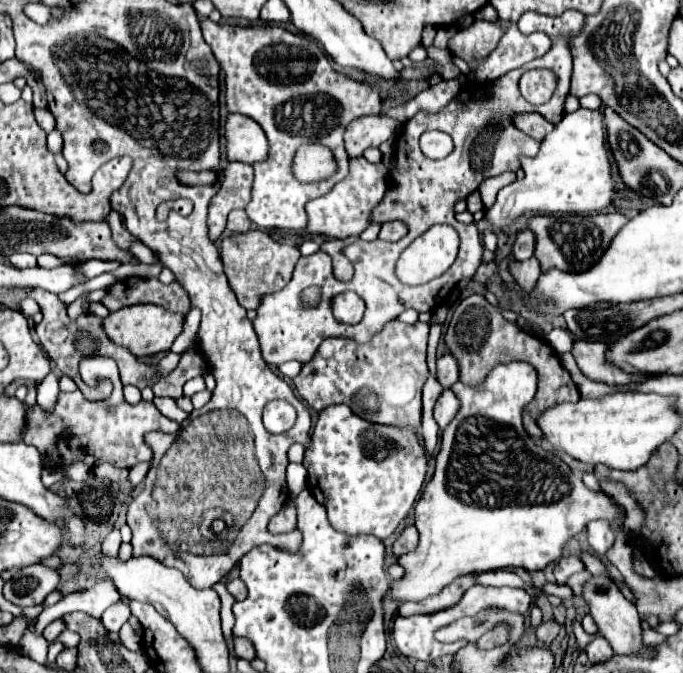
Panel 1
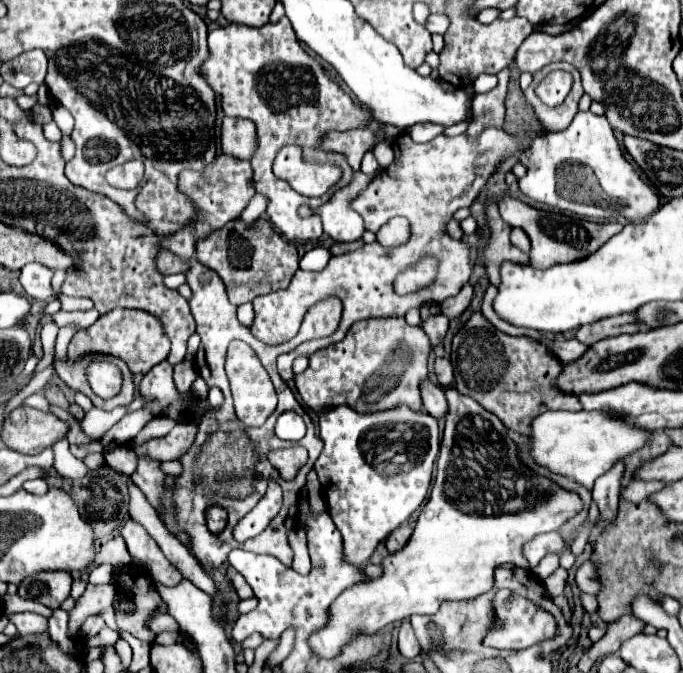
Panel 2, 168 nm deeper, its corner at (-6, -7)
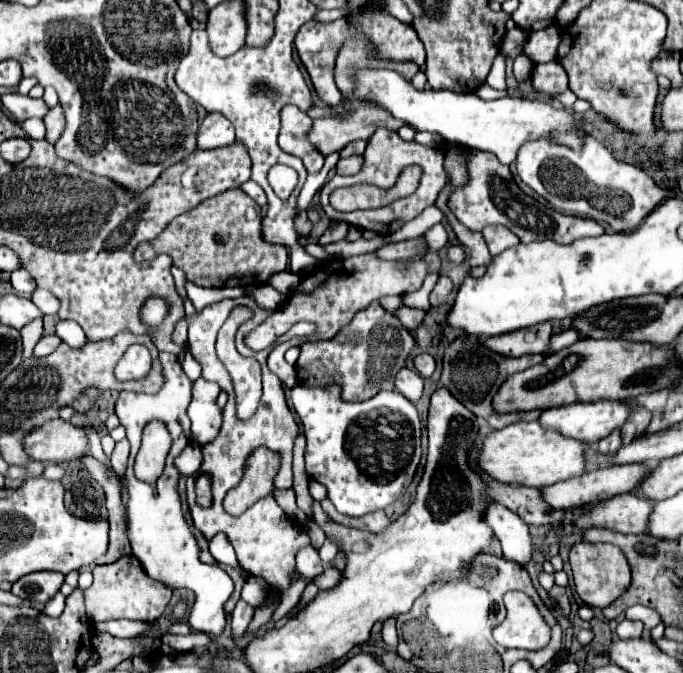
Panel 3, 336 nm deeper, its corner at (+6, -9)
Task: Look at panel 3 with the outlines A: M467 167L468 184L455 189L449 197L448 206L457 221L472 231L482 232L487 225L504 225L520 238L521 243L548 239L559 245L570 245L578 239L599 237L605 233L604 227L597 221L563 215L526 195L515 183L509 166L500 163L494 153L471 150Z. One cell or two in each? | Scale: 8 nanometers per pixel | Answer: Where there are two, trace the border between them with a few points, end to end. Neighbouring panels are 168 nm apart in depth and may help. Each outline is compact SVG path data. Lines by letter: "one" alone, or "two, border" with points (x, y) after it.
A: one

